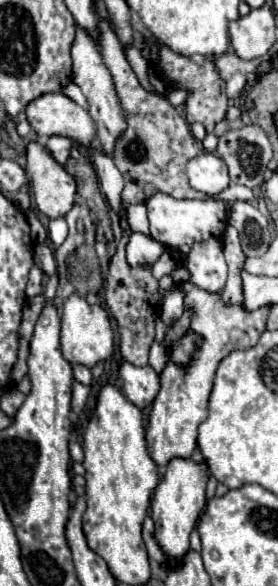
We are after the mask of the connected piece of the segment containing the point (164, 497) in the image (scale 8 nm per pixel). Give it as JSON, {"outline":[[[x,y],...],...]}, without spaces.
{"outline":[[[172,459],[168,463],[164,479],[158,483],[154,497],[152,497],[152,519],[156,525],[156,543],[168,557],[170,567],[174,567],[178,561],[186,557],[190,551],[190,533],[196,527],[196,521],[206,505],[206,465],[194,463],[192,459]]]}

